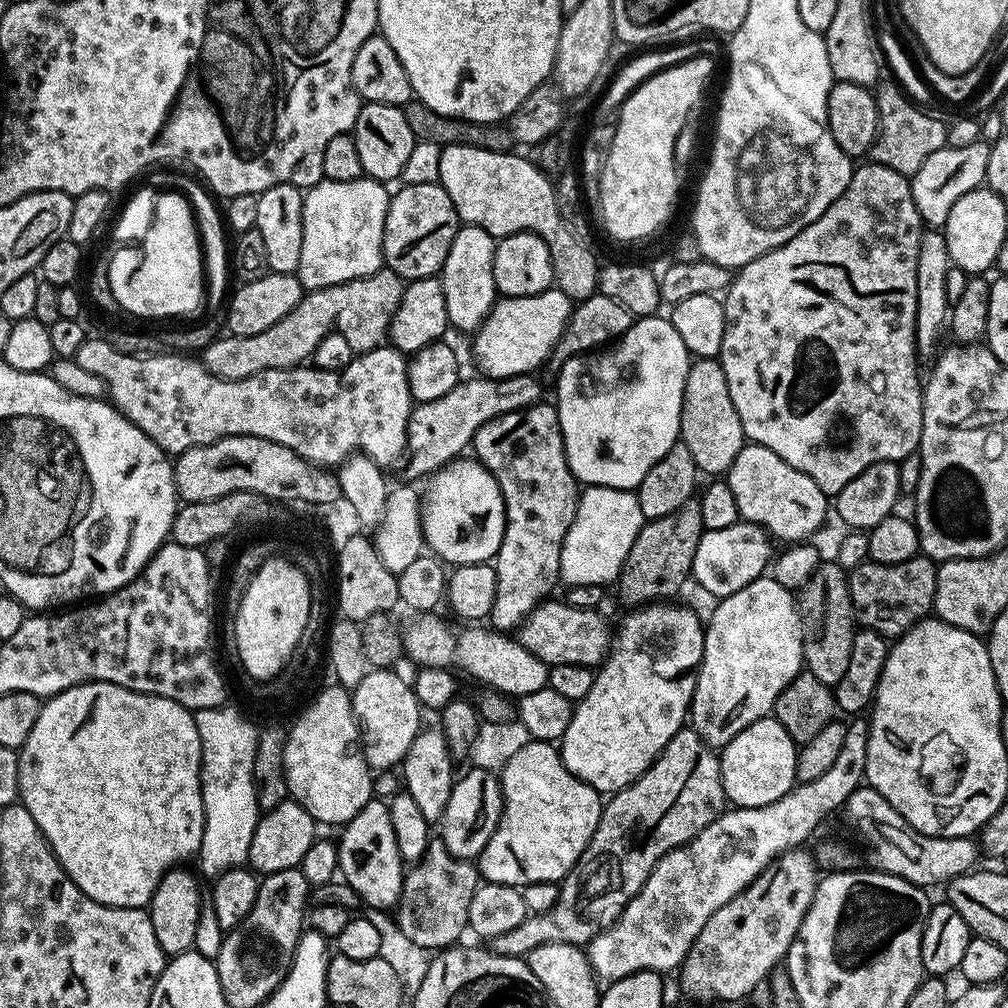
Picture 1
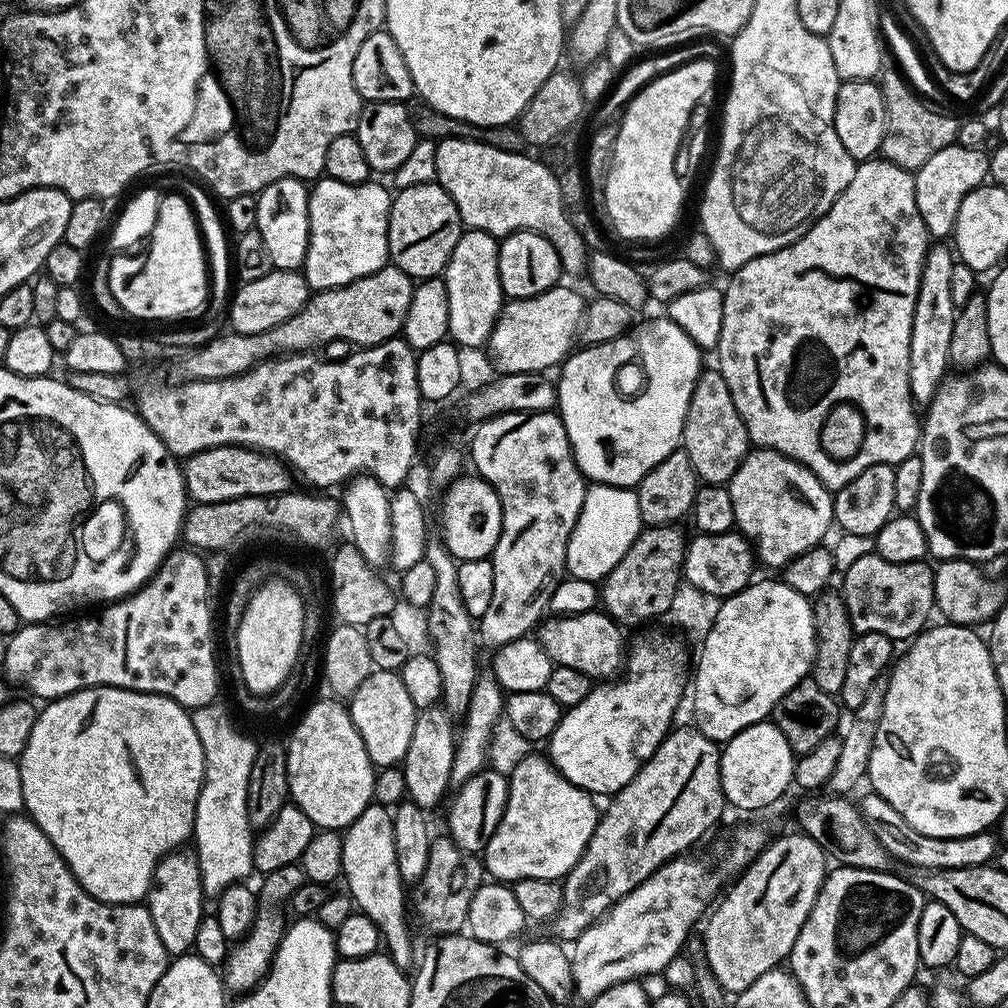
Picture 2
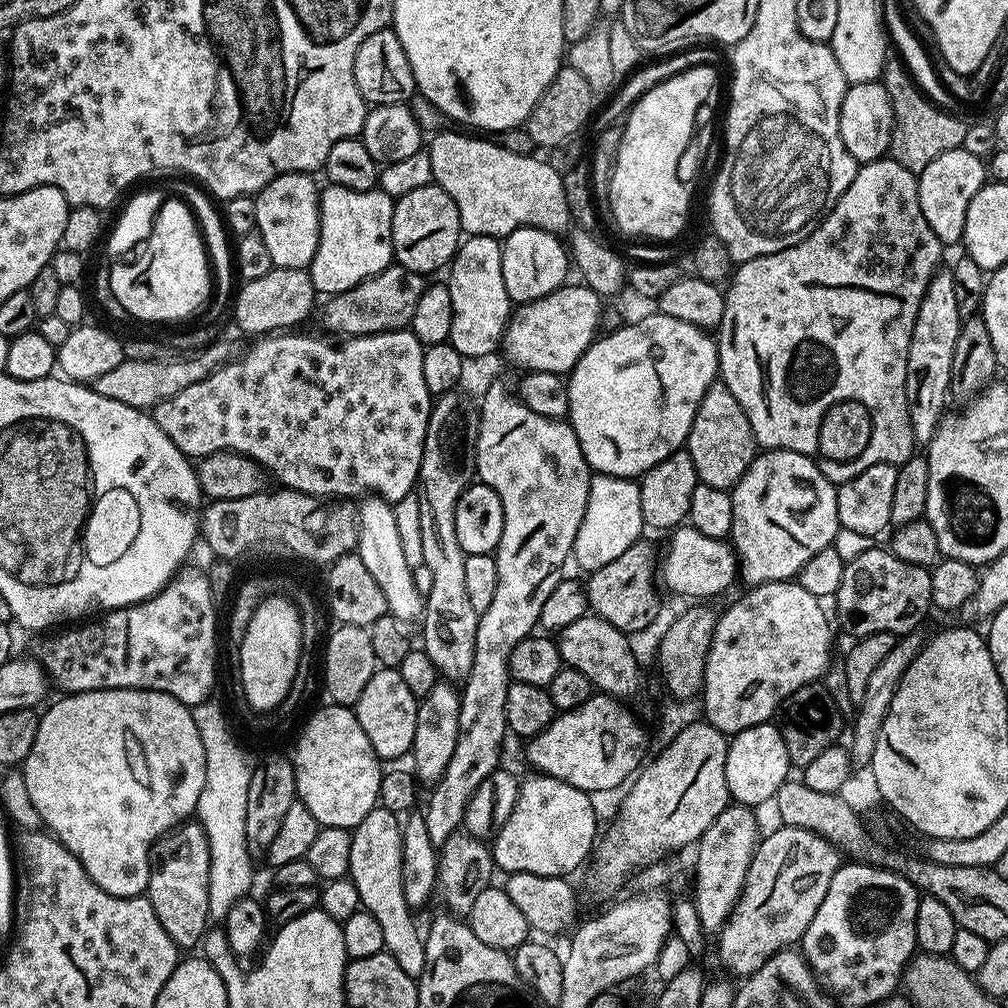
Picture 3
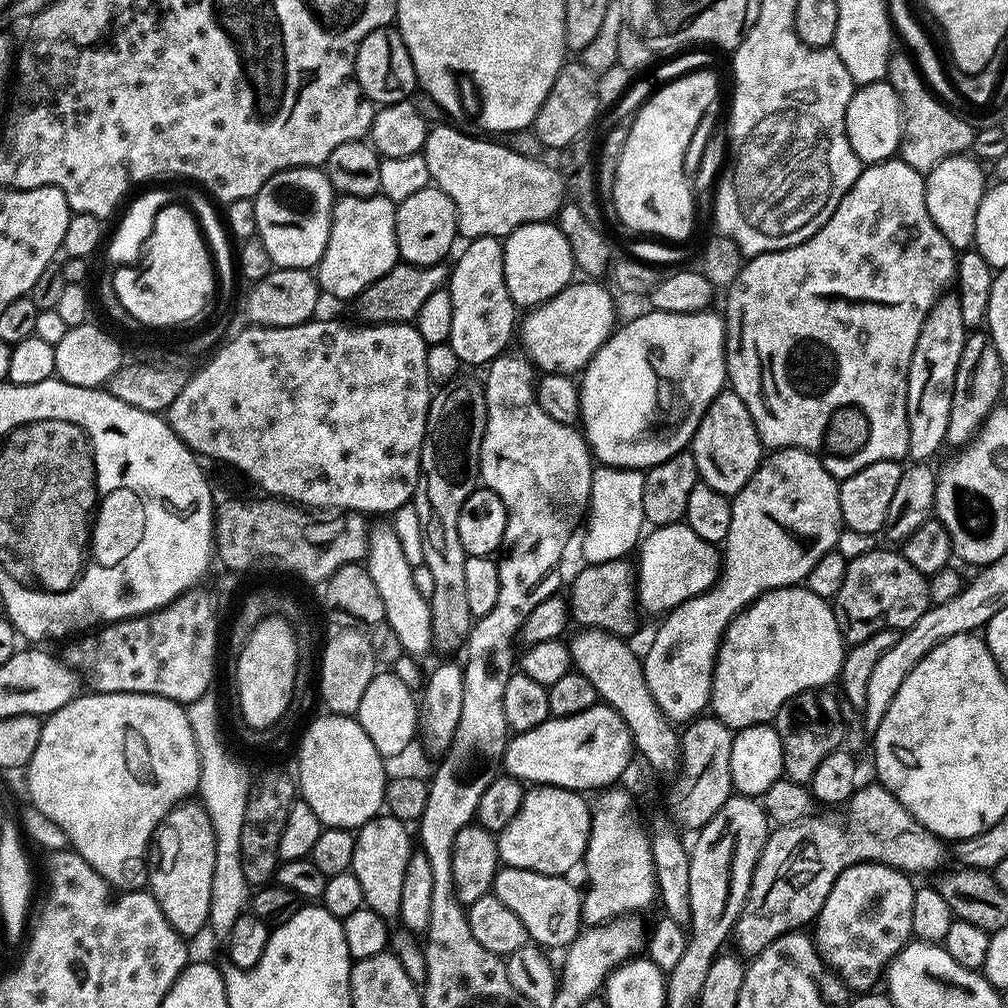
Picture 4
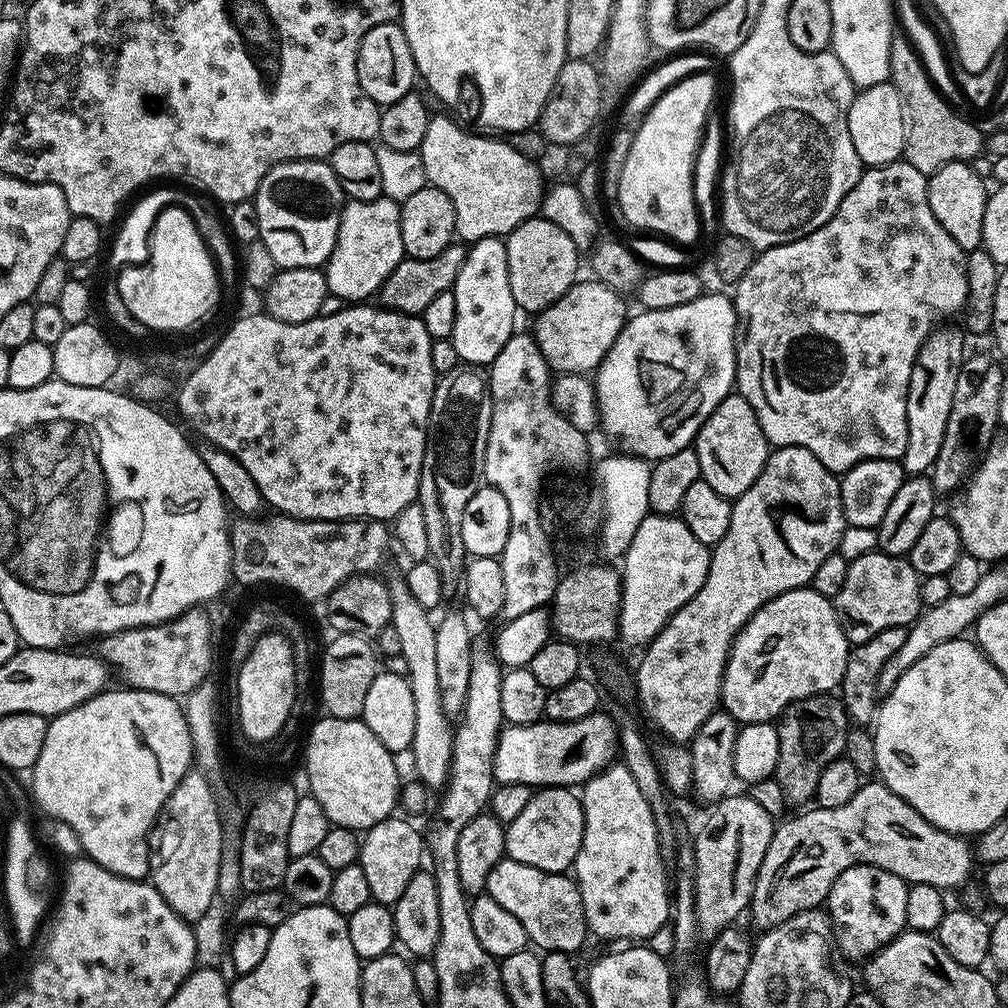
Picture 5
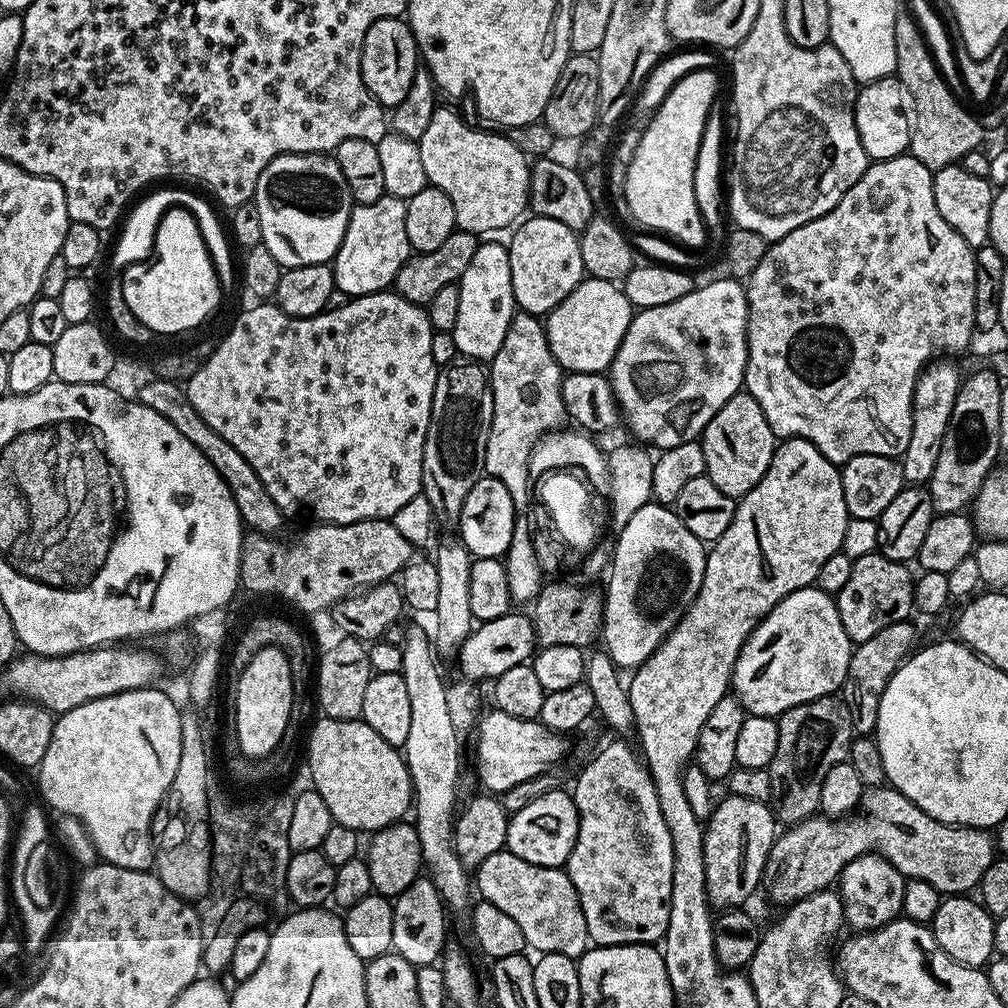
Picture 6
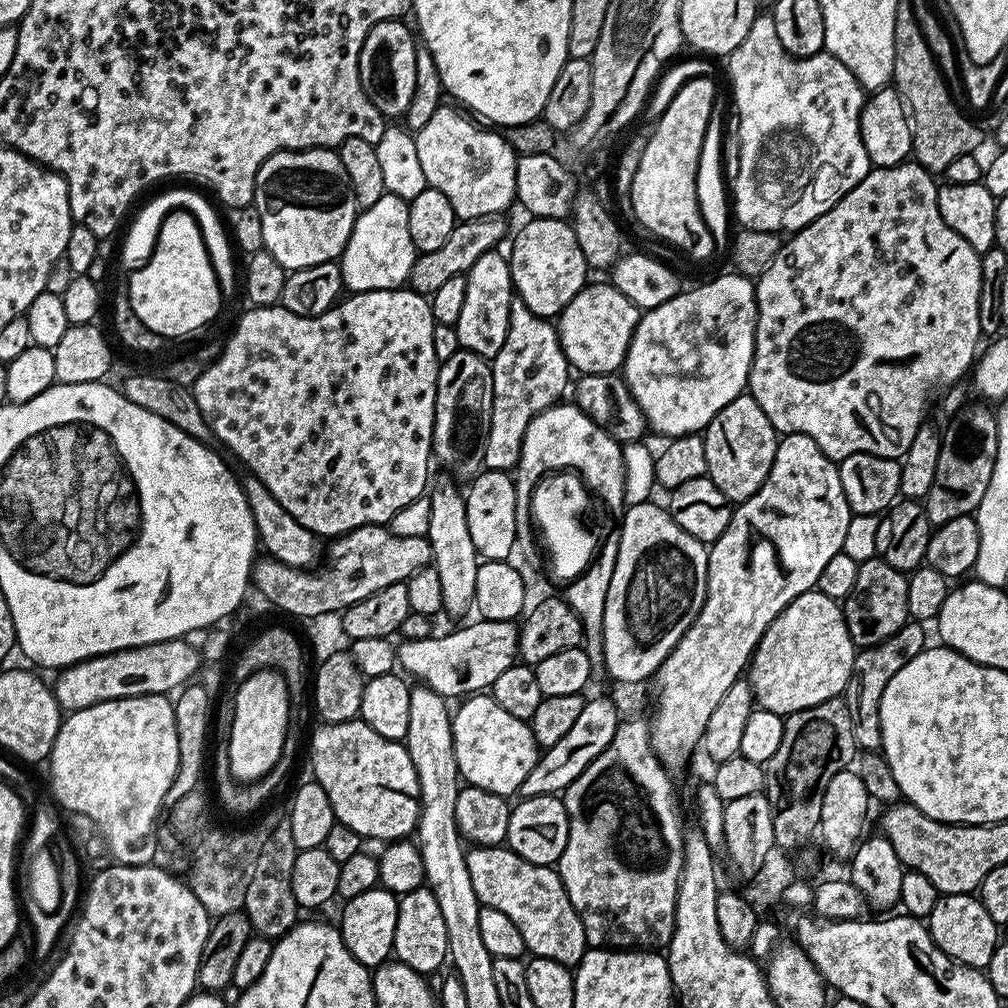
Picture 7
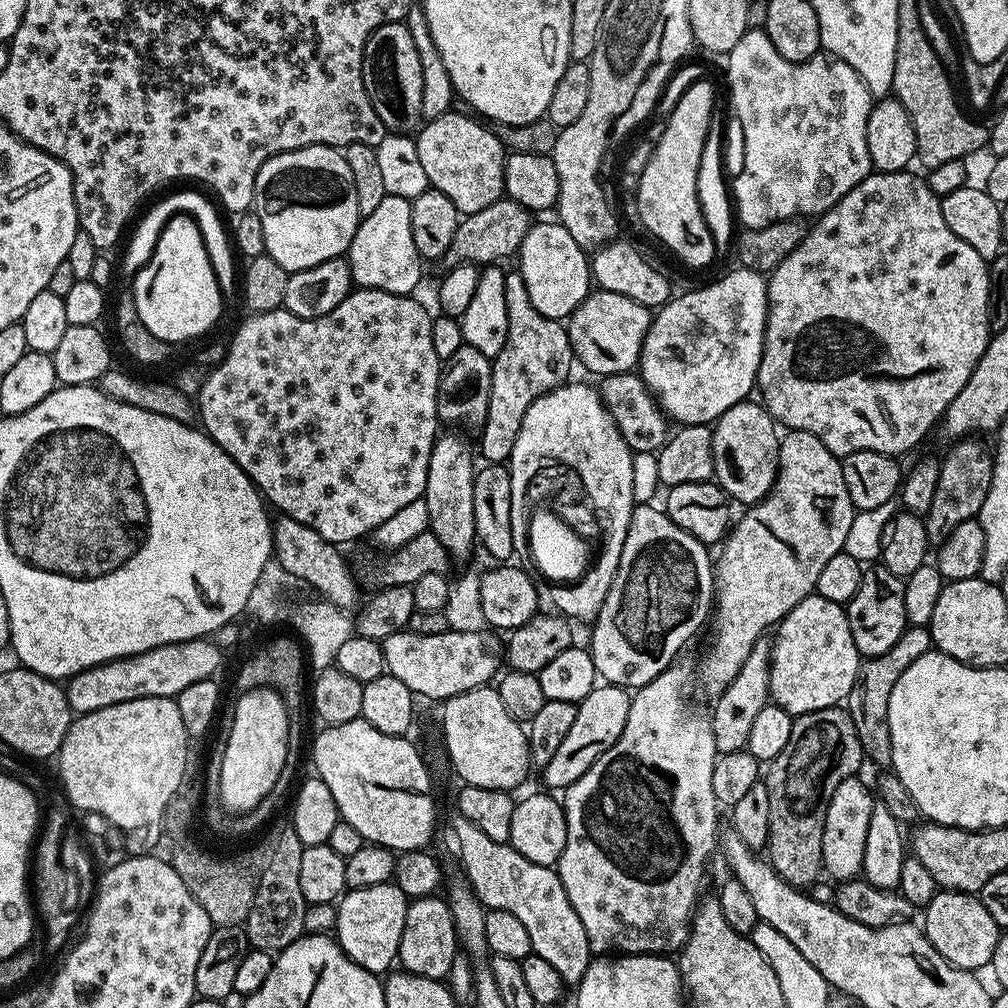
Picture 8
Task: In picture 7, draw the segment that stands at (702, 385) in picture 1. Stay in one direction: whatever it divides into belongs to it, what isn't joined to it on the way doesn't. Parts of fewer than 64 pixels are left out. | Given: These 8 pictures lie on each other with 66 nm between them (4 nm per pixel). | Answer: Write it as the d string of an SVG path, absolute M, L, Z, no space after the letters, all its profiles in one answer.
M742 394L718 410L702 435L706 446L707 475L714 486L718 486L718 490L733 502L753 496L758 486L766 482L766 474L770 474L778 443L778 433L770 418L766 418L766 410L758 406L752 395Z

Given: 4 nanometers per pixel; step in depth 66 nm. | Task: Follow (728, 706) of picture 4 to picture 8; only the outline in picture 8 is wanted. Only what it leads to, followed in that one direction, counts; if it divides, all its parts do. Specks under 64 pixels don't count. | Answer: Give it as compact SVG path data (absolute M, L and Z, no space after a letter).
M810 595L784 615L775 625L775 632L776 640L771 641L772 662L768 665L771 703L782 706L795 718L847 701L862 657L854 646L854 634L850 634L845 605Z

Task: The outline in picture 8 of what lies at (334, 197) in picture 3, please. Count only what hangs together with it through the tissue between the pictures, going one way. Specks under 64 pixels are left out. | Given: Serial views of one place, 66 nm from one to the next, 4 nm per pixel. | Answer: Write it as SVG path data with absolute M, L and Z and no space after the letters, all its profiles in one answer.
M384 196L371 214L362 217L350 242L346 259L352 271L352 283L360 288L373 288L395 296L412 296L420 284L422 258L414 246L412 201L397 196Z

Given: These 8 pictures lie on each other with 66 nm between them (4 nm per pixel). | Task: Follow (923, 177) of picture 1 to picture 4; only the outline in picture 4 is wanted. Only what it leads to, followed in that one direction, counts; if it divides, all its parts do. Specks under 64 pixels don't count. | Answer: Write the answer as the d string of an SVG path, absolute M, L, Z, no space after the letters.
M965 154L938 162L938 166L926 174L926 210L930 210L930 218L934 226L942 230L946 242L950 242L950 246L957 250L971 249L976 239L974 226L978 218L978 206L986 191L984 172L980 167L982 164L979 159Z

